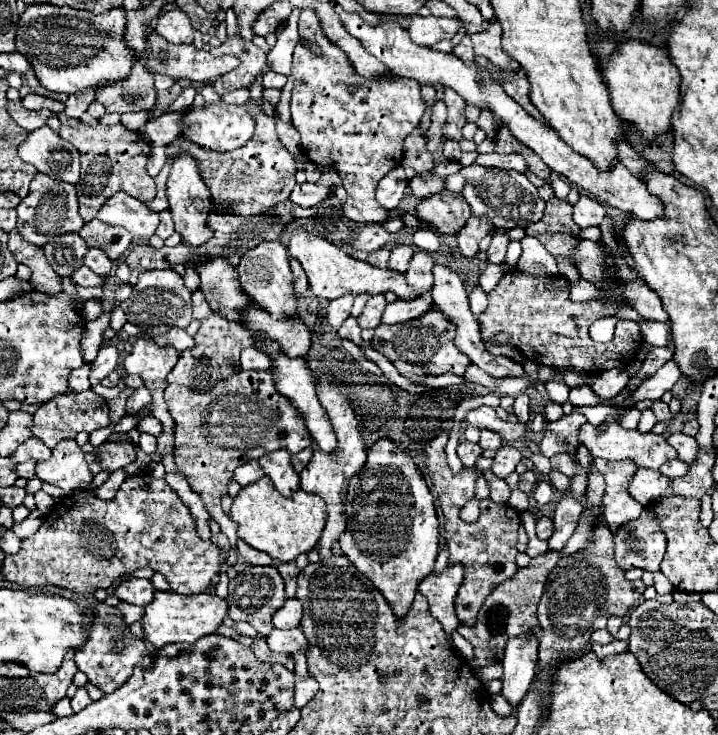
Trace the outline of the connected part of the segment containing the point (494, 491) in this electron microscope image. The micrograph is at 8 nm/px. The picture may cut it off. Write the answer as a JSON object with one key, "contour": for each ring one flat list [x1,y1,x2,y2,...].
{"contour":[[487,470,487,472,485,472,485,480,487,480,489,490,491,490,491,496,489,496,489,498,491,498,493,502,505,504,505,502,509,500,509,494,511,494,511,490,509,490,507,482,505,482,505,480,501,480,501,478,497,478,491,470]]}

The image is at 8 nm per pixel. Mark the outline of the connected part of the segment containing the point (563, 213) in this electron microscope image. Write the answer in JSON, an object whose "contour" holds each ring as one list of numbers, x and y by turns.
{"contour":[[551,198,551,200,547,202,547,206,545,206,543,218,541,218,539,222,527,226,525,232,527,232,529,236,535,236,553,256,565,256,565,258,573,264,573,254,577,252,577,246,579,246,581,236,579,236,579,226,575,226,571,214,573,214,573,206,571,206,567,200]]}

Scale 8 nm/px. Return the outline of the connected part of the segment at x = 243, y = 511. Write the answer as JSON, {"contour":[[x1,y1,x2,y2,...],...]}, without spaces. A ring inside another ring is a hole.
{"contour":[[263,476,259,482,241,488,239,496,233,500,231,518,239,524,237,536,247,542,249,546,267,552,277,564,279,562,293,562,299,554,311,552,323,532,325,510,323,500,311,496,303,490,297,490,291,498,283,498,273,482]]}

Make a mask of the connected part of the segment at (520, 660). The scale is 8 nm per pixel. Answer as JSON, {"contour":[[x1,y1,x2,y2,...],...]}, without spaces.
{"contour":[[511,638,507,642,505,656,501,660,505,672,503,672,503,698,511,704,513,710,517,710,519,702,527,694,537,668,537,638]]}

